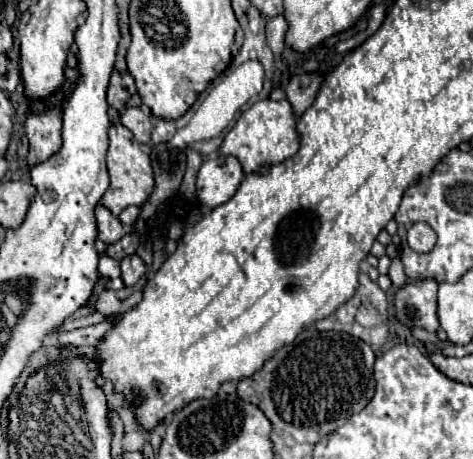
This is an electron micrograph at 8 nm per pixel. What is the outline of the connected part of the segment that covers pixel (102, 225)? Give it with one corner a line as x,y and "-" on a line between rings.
99,205
95,209
95,219
97,219
97,229
99,229
99,239
105,241
107,245
117,243
125,235
123,225
111,211
107,211
107,207

